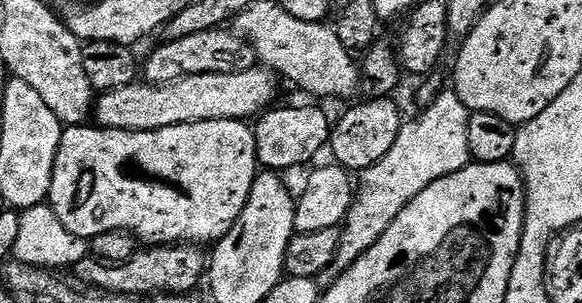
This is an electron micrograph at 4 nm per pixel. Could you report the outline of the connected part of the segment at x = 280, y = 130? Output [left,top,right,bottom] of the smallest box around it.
[252,105,332,172]

